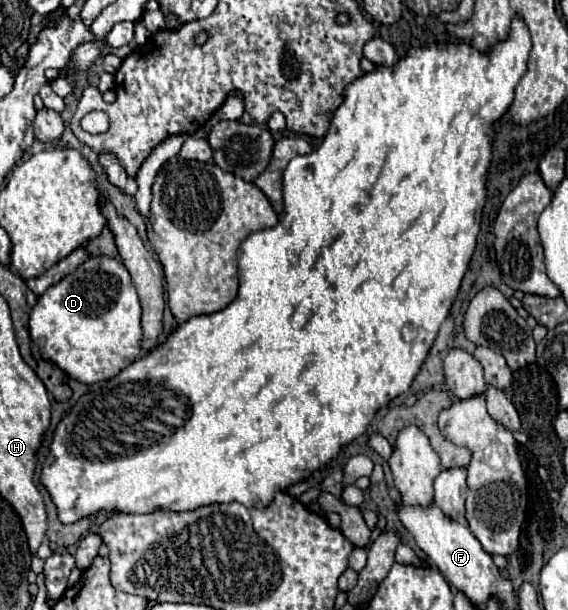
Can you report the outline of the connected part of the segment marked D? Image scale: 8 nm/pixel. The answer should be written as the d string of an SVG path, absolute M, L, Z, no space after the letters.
M107 255L89 257L73 273L69 273L57 285L49 287L37 299L37 307L33 307L29 315L29 333L33 353L39 353L41 357L59 365L71 379L91 385L119 375L125 367L129 367L129 363L141 357L141 301L127 267Z

